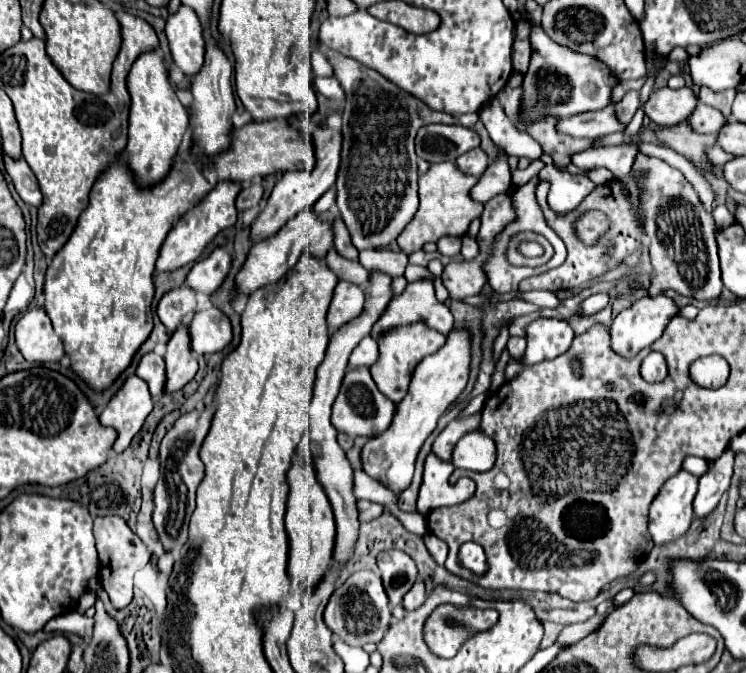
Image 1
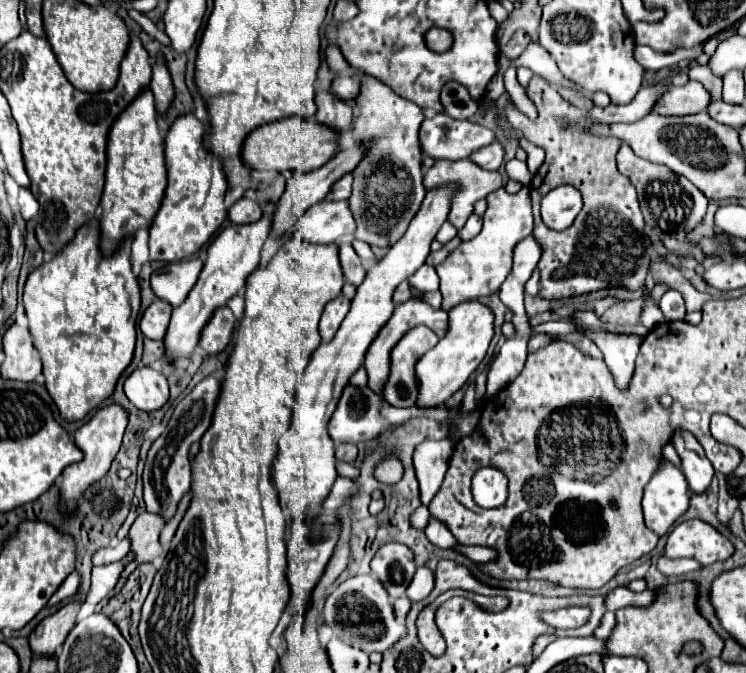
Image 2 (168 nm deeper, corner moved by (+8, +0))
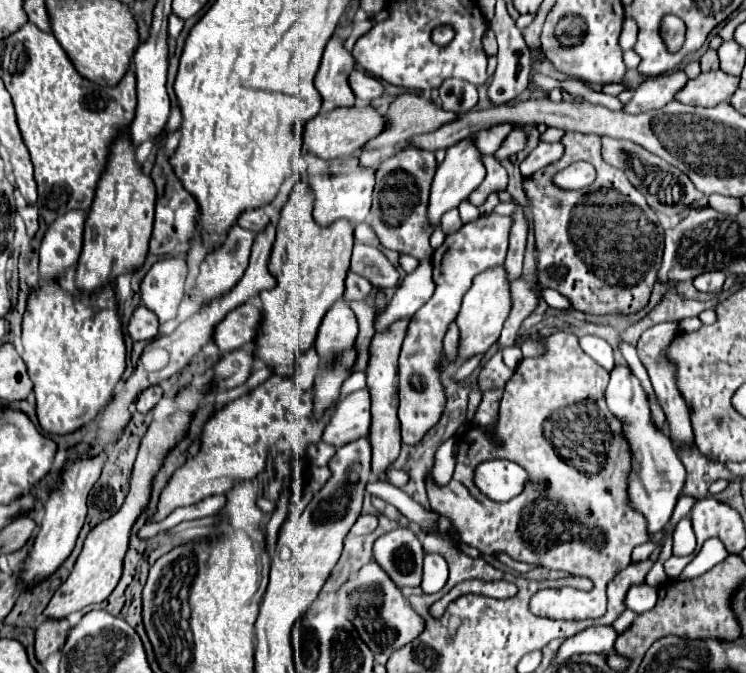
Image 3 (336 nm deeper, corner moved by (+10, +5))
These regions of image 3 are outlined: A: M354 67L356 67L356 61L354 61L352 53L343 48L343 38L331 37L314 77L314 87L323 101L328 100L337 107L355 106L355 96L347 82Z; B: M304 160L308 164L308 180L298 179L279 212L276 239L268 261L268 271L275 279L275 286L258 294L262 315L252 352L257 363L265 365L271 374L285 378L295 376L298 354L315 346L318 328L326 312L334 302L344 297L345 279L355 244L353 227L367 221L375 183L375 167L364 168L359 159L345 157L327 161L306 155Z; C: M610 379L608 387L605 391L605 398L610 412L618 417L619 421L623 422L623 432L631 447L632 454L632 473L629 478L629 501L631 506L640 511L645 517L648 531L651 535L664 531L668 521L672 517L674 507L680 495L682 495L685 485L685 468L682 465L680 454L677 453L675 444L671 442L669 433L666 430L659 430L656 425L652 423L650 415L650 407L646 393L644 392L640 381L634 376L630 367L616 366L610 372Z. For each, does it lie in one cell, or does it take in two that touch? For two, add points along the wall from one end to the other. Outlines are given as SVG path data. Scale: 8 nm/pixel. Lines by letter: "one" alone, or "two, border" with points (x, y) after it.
A: one
B: two, border (307, 180), (314, 193), (311, 211), (313, 219), (322, 226), (342, 219), (352, 227)
C: one

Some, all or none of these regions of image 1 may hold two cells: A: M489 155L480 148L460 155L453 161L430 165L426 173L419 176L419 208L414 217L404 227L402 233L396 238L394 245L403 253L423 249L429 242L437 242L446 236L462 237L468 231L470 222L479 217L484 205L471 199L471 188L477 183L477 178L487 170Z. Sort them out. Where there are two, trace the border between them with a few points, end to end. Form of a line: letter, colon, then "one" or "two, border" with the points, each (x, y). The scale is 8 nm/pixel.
A: two, border (455, 162), (455, 165), (465, 174), (472, 174), (477, 177)

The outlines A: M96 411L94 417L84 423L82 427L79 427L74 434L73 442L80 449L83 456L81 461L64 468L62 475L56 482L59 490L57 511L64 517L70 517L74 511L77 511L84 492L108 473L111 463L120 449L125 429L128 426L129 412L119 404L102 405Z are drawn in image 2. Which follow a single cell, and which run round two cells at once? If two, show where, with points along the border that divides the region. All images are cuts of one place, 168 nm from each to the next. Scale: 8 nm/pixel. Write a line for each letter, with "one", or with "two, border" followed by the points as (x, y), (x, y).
A: one

